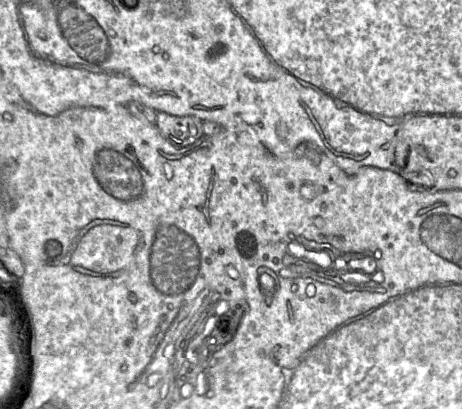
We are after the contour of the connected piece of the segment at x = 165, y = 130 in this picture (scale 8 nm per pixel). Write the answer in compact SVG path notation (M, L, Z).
M157 112L156 127L165 140L177 147L193 145L203 137L202 121L194 116Z

